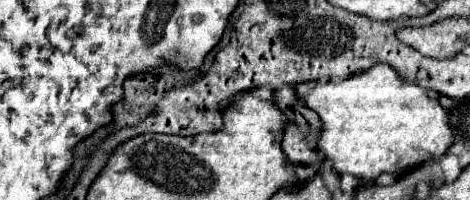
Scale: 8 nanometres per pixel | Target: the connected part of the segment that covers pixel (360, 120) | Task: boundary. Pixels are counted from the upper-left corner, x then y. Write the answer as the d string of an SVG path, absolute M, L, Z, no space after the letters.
M378 63L362 71L362 75L358 73L340 83L316 85L304 101L322 119L322 135L318 141L318 151L332 161L332 167L338 173L350 173L368 183L374 183L382 173L404 175L410 169L430 159L432 161L438 159L454 143L450 117L448 117L448 111L440 105L440 97L434 93L428 93L426 89L414 83L404 81L398 75L398 71L388 63Z

